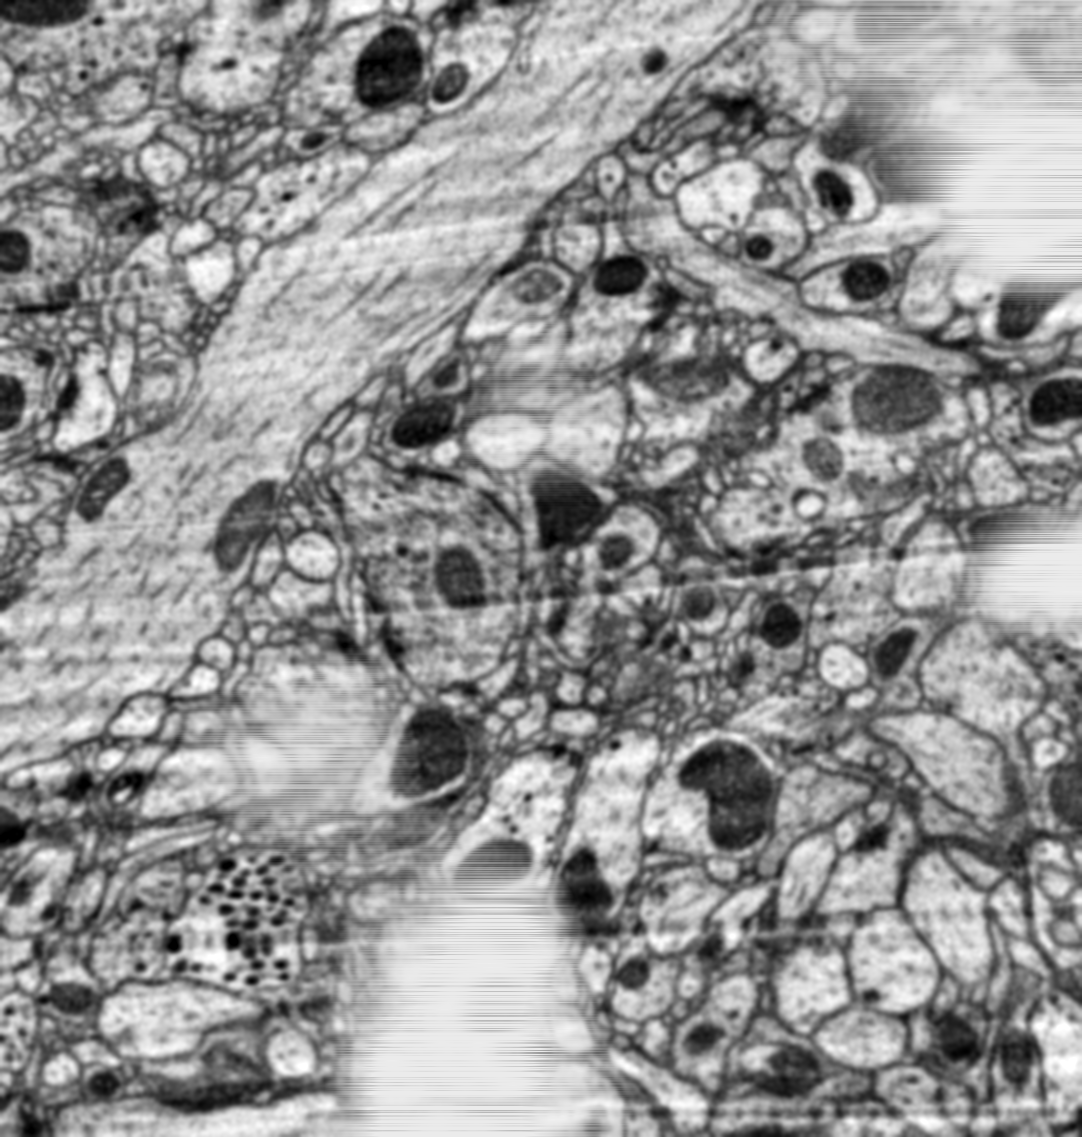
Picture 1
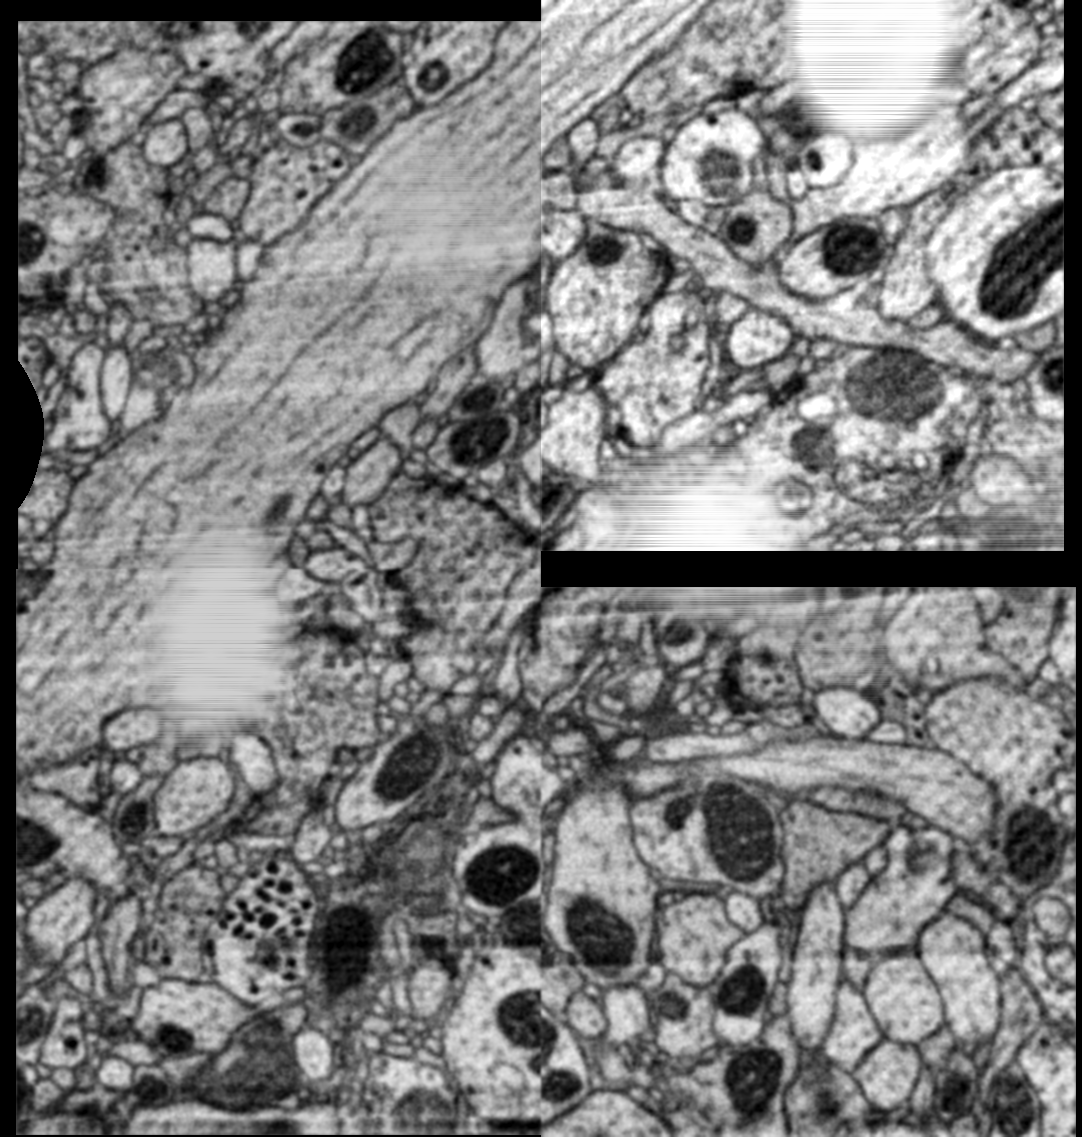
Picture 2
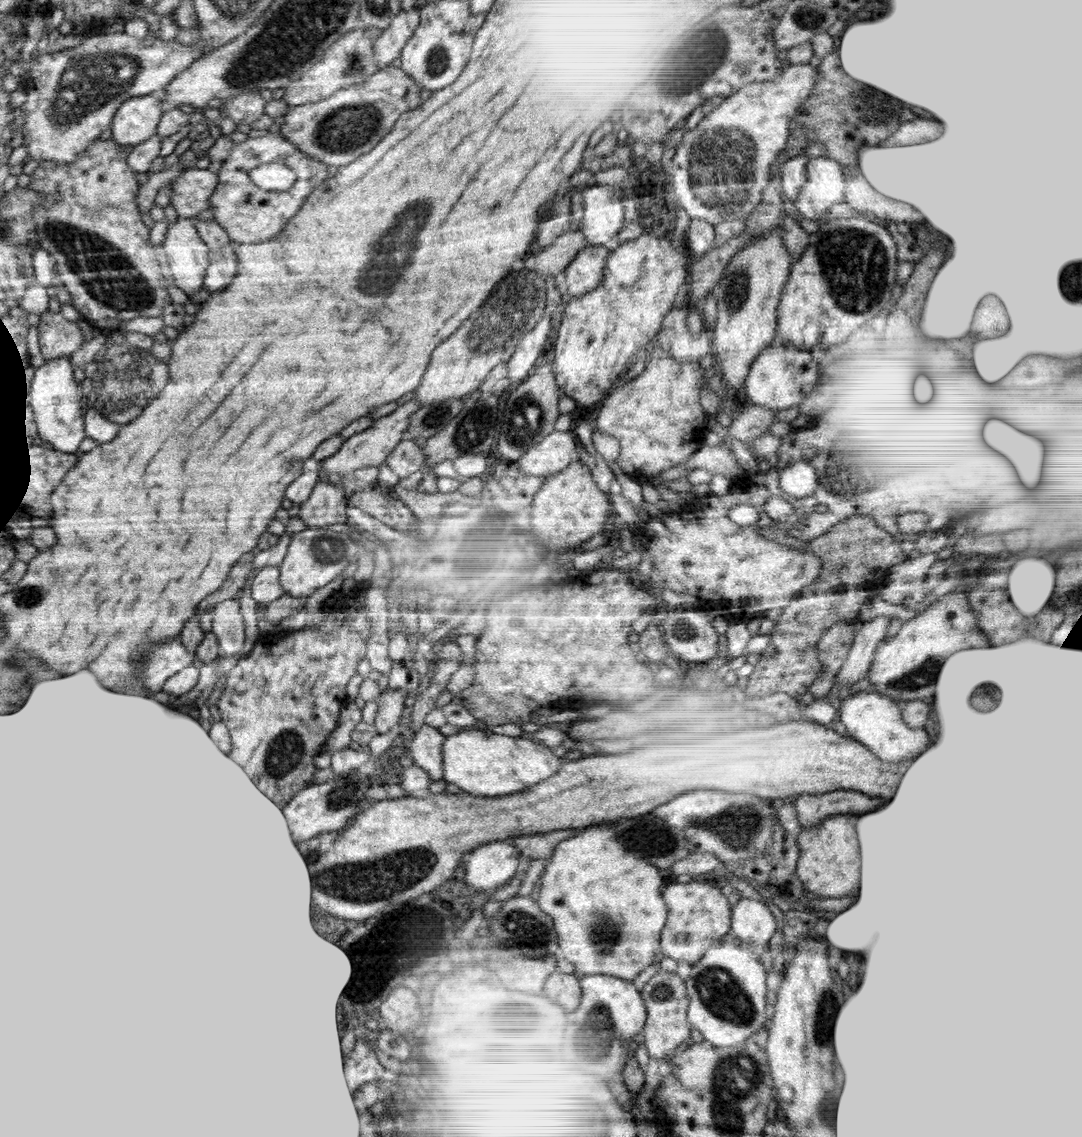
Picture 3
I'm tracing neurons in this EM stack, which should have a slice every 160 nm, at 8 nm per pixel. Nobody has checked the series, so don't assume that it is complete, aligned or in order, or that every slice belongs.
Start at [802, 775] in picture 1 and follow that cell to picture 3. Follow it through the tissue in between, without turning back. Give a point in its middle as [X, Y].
[835, 858]

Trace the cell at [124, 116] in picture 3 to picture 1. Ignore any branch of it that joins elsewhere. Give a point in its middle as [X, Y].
[163, 165]

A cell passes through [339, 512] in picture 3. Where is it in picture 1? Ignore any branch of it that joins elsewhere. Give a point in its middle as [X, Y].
[352, 441]

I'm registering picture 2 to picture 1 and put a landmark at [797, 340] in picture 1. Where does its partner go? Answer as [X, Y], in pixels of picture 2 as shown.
[782, 319]

